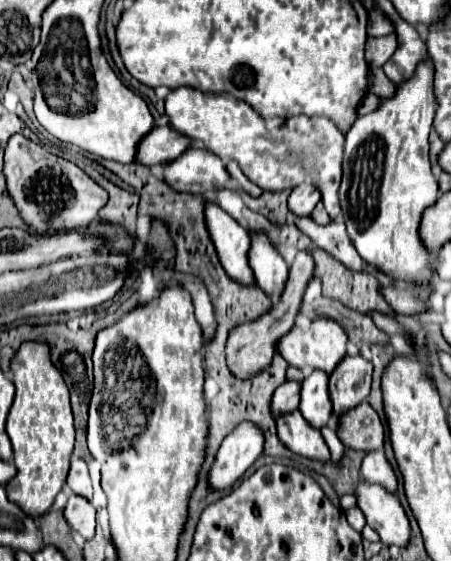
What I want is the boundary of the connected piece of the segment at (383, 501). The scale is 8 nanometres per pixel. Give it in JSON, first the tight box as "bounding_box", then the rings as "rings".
{"bounding_box":[357,481,411,545],"rings":[[[365,481],[357,487],[357,505],[367,517],[367,525],[371,525],[383,545],[409,545],[411,525],[407,513],[399,499],[385,491],[381,485],[369,485]]]}

